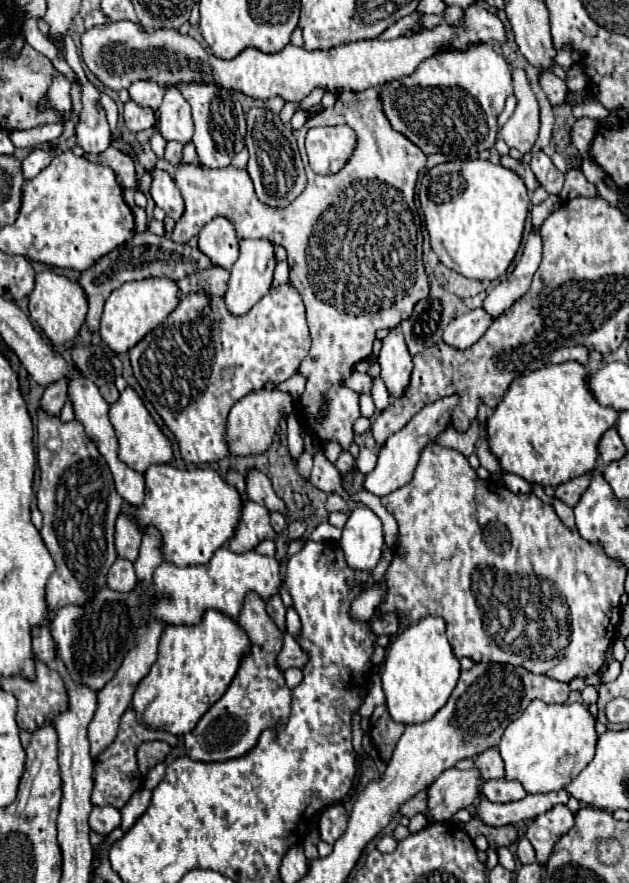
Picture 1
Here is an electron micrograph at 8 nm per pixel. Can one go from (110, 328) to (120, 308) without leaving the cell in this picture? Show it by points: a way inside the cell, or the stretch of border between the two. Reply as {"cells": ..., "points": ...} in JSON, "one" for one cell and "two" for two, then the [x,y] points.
{"cells":"one","points":[[115,320]]}

